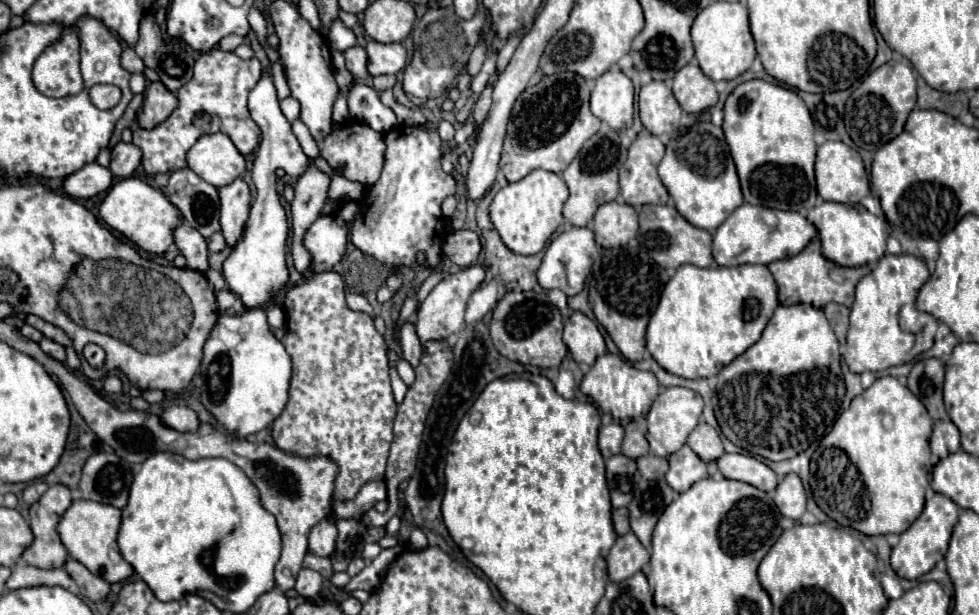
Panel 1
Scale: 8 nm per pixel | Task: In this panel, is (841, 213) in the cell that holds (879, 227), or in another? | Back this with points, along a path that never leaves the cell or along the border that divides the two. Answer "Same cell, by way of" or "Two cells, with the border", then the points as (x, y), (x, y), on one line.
Same cell, by way of (879, 228), (877, 239)

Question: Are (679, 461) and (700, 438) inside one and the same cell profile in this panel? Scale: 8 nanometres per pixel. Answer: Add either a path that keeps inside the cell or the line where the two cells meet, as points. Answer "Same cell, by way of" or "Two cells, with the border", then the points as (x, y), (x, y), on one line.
Two cells, with the border (687, 444), (709, 465)

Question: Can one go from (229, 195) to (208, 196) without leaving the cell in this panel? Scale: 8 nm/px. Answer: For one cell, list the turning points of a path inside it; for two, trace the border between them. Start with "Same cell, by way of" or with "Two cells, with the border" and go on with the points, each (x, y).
Two cells, with the border (218, 189), (220, 203), (219, 223), (227, 247)

